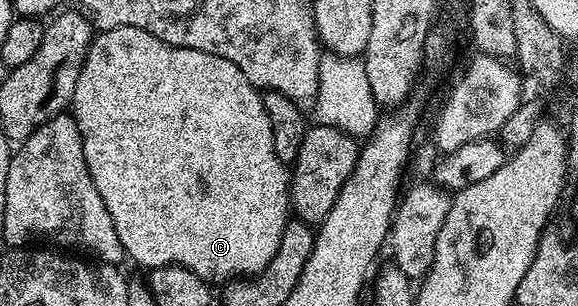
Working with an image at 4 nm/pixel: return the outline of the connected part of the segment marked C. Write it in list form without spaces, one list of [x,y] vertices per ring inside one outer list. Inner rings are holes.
[[[143,29],[133,30],[132,37],[138,41],[130,41],[129,36],[131,34],[126,31],[110,31],[106,41],[102,35],[95,36],[82,64],[80,79],[76,79],[72,102],[72,116],[82,136],[84,159],[88,163],[92,183],[96,183],[100,199],[104,199],[104,207],[108,207],[108,215],[112,215],[116,235],[120,235],[120,243],[126,248],[126,257],[143,265],[146,271],[163,269],[165,265],[183,265],[207,283],[249,279],[263,273],[278,253],[280,239],[286,230],[287,221],[291,220],[292,210],[290,173],[280,155],[276,155],[276,143],[272,143],[272,123],[262,102],[262,93],[248,79],[248,75],[236,67],[236,63],[220,59],[220,55],[208,55],[204,51],[169,45],[164,43],[164,39],[156,39],[156,35]]]

